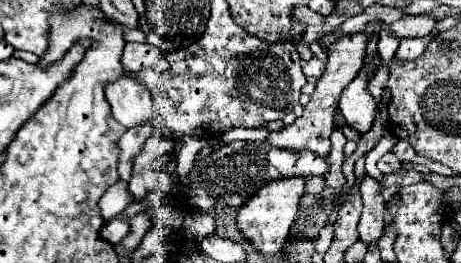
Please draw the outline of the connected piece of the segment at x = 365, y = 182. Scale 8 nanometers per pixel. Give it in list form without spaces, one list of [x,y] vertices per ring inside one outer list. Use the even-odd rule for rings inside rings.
[[[364,175],[364,179],[360,181],[364,211],[362,211],[362,217],[360,217],[358,233],[360,233],[360,239],[364,243],[376,243],[384,233],[384,209],[386,209],[386,203],[382,199],[380,189],[382,187],[378,185],[378,181],[372,179],[370,175]]]

